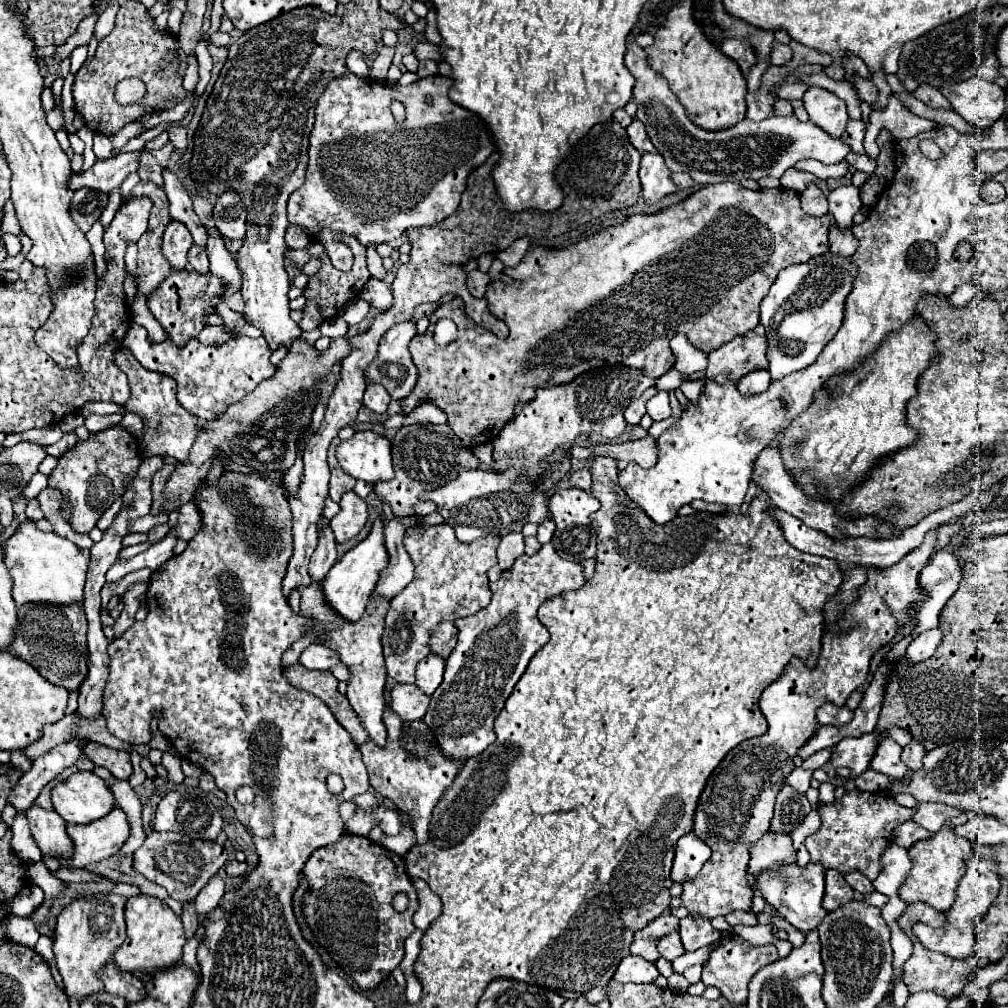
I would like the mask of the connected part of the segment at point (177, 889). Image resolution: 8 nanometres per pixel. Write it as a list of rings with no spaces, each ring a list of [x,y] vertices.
[[[153,833],[145,839],[141,849],[133,853],[133,867],[145,875],[149,881],[167,889],[169,897],[177,899],[181,905],[193,901],[207,881],[219,873],[227,863],[227,851],[213,841],[195,841],[179,833]]]

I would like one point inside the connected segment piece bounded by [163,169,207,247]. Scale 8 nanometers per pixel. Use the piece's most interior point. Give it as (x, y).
(181, 208)

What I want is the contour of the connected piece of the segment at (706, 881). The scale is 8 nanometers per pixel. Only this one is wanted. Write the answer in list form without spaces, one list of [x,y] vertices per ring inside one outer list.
[[[937,529],[929,531],[925,541],[899,563],[883,569],[867,567],[867,581],[857,589],[857,601],[853,601],[837,621],[827,623],[815,667],[807,669],[807,665],[795,657],[779,681],[763,691],[759,709],[769,723],[767,733],[739,743],[725,755],[711,773],[695,809],[693,831],[707,841],[713,855],[705,863],[705,869],[701,869],[689,885],[683,885],[681,905],[687,907],[691,915],[713,919],[735,909],[751,909],[753,889],[747,883],[749,849],[769,831],[775,797],[785,783],[783,779],[793,771],[791,759],[817,729],[815,709],[825,701],[843,705],[847,697],[865,683],[875,651],[895,637],[899,625],[911,619],[911,607],[927,599],[927,591],[919,583],[919,573],[935,553],[935,545]]]

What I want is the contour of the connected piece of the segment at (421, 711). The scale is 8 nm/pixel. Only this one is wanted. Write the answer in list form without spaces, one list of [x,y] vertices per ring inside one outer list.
[[[395,685],[391,691],[389,707],[403,721],[423,719],[423,715],[427,713],[427,705],[429,705],[429,697],[417,685]]]

